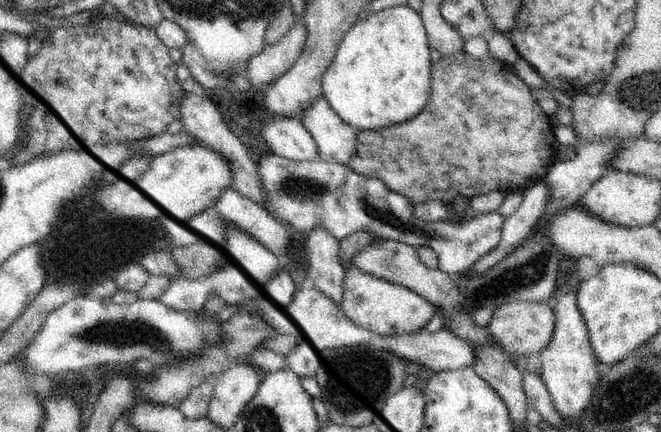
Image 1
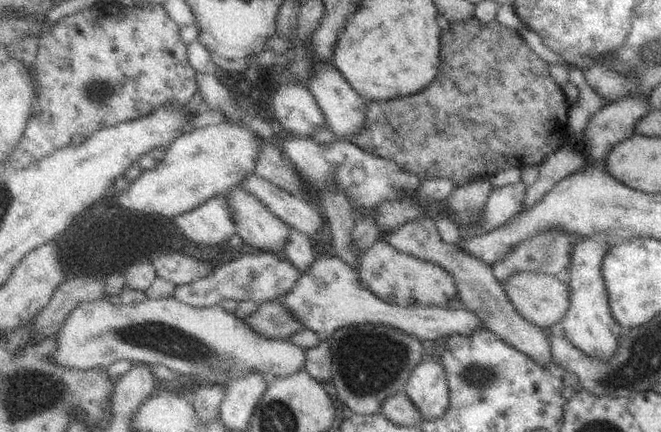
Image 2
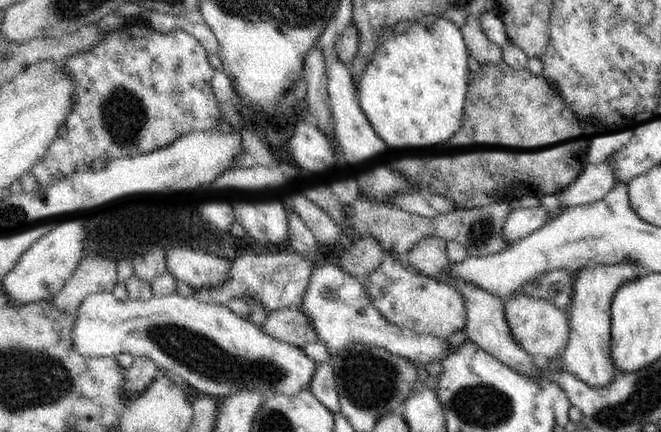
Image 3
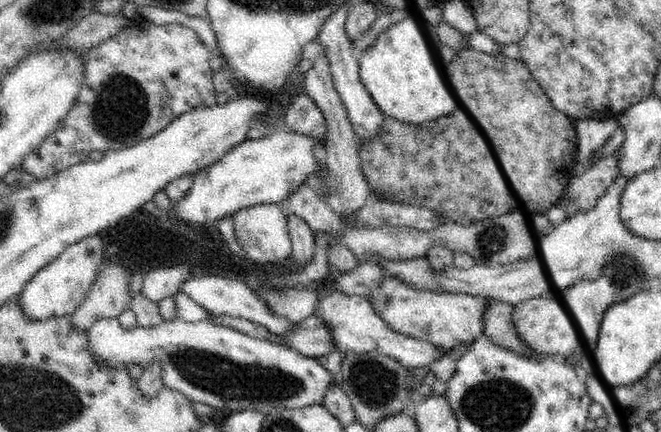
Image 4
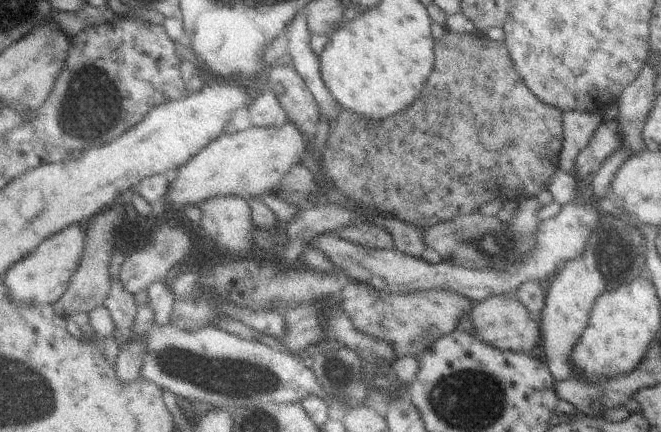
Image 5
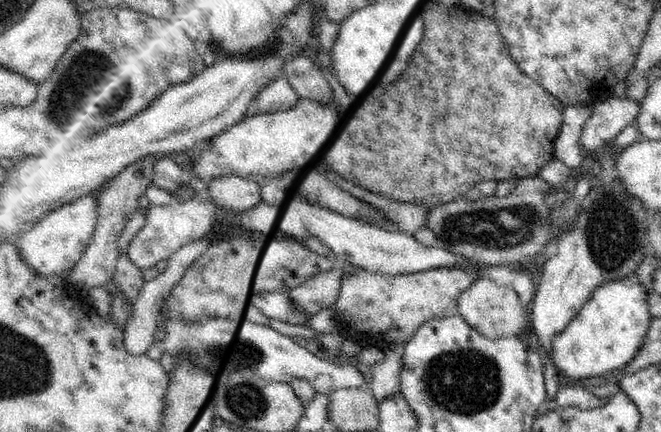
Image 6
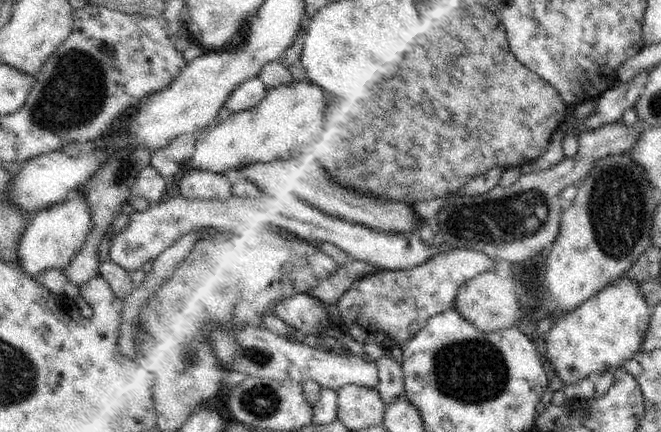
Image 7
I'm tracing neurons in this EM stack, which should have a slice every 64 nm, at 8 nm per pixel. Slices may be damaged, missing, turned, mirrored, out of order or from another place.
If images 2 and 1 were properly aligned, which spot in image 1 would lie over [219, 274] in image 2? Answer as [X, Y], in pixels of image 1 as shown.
[214, 275]

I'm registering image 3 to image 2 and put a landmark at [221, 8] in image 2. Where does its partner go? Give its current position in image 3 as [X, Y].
[251, 39]

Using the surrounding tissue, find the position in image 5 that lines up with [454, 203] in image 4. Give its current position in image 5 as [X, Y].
[422, 197]

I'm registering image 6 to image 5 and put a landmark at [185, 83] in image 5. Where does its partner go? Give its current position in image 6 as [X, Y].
[197, 63]

